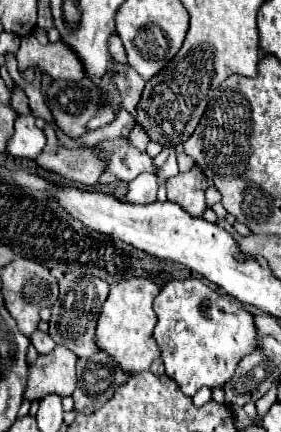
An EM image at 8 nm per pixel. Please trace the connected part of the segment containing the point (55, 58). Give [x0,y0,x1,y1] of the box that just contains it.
[17,34,85,80]

